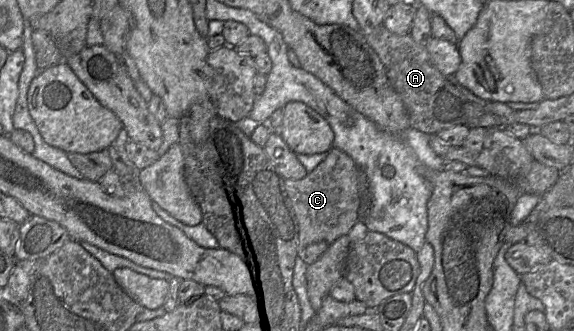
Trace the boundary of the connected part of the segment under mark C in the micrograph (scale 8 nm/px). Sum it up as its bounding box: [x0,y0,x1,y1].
[285,147,361,265]

